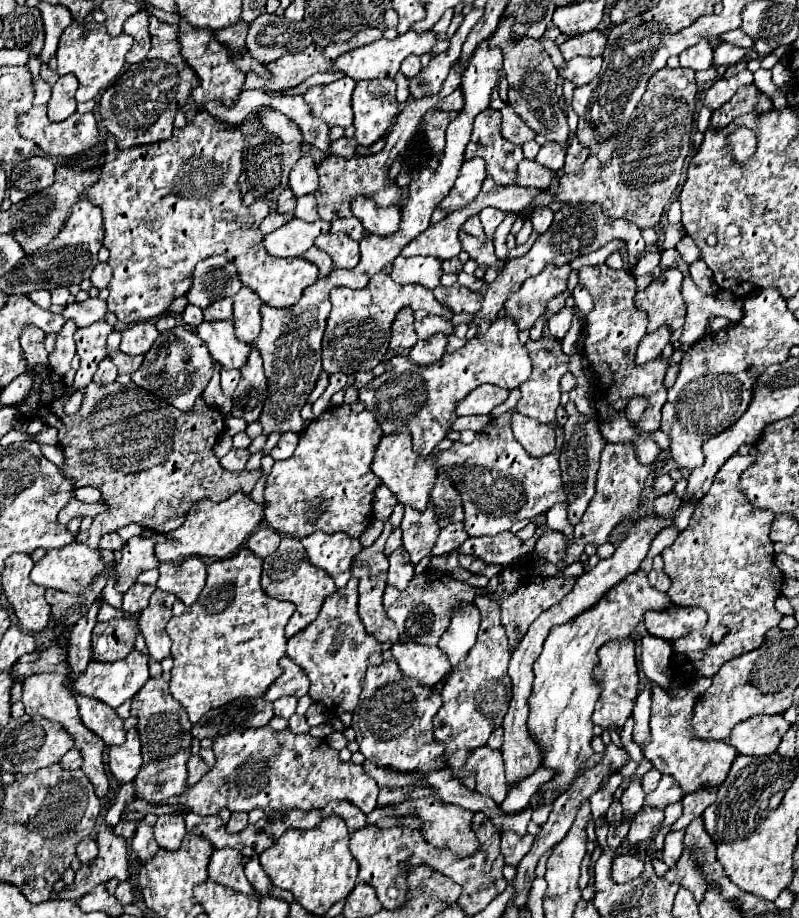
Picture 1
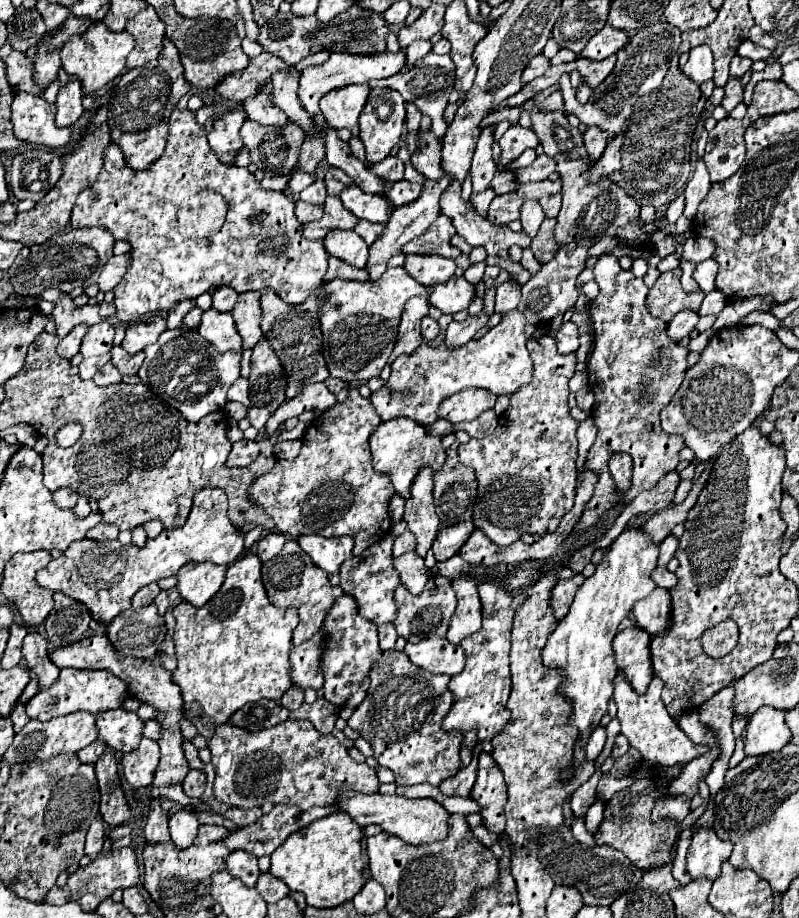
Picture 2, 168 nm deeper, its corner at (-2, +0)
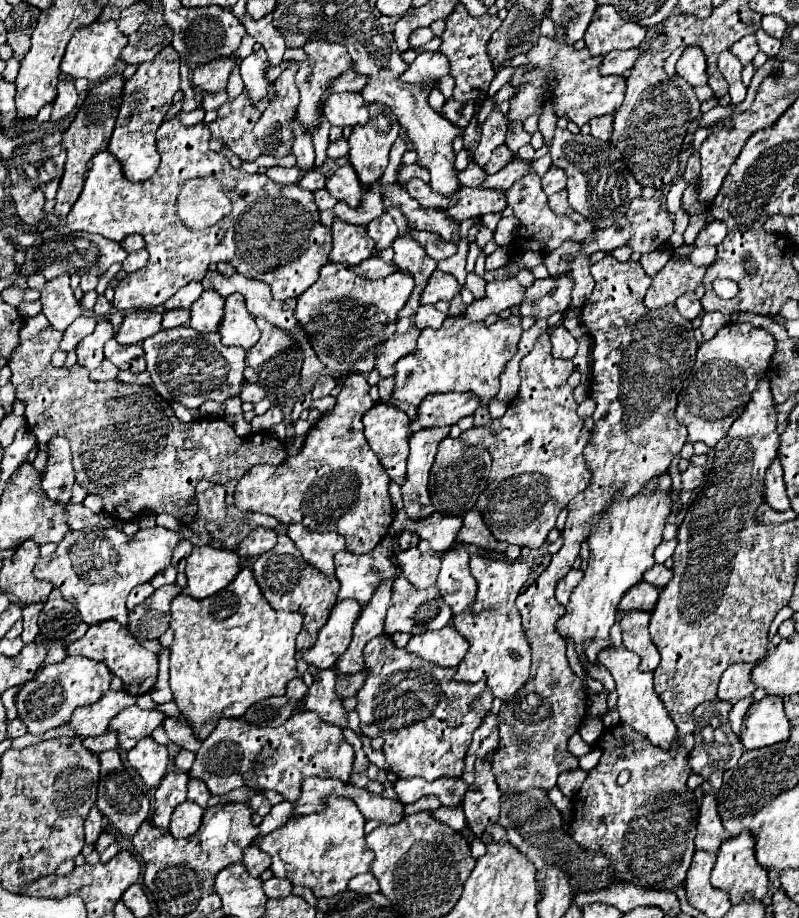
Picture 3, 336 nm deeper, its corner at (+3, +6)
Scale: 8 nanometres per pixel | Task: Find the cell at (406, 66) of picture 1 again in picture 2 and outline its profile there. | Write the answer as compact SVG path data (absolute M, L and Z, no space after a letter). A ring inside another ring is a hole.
M417 40L411 42L407 48L407 64L413 66L417 60L421 60L423 56L427 56L431 52L431 42L429 40Z

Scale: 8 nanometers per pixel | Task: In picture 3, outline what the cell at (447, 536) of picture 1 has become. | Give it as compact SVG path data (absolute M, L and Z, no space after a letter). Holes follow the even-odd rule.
M402 509L394 514L391 526L396 534L406 530L418 532L420 538L430 542L430 548L438 556L444 556L452 548L452 544L456 540L456 534L458 534L458 528L462 528L462 518L432 512L428 518L412 520Z

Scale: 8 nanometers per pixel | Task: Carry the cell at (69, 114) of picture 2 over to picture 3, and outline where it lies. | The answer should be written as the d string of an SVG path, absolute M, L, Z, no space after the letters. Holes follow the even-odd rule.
M72 80L58 82L58 98L54 100L52 106L52 122L58 122L64 116L68 116L74 110L76 102L78 102L78 92L74 88L74 82Z

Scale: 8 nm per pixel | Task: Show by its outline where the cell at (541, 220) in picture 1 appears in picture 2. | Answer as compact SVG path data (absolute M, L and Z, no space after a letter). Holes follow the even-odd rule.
M555 194L555 196L543 196L539 200L543 212L547 218L557 218L559 214L559 208L561 208L561 194Z

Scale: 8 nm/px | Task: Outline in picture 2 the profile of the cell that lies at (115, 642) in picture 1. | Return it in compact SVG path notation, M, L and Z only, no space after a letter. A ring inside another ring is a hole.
M153 604L139 612L129 608L107 624L109 642L121 652L121 656L151 658L165 640L165 620L157 614Z

